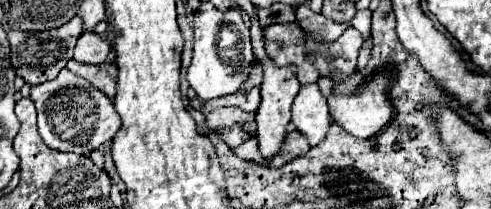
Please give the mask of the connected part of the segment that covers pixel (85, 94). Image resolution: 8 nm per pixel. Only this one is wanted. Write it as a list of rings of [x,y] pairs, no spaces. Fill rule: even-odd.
[[[68,68],[60,70],[56,80],[32,86],[30,96],[38,110],[38,132],[46,146],[58,152],[76,152],[86,156],[110,142],[122,126],[112,100],[104,92],[96,90],[88,80],[72,74]]]

